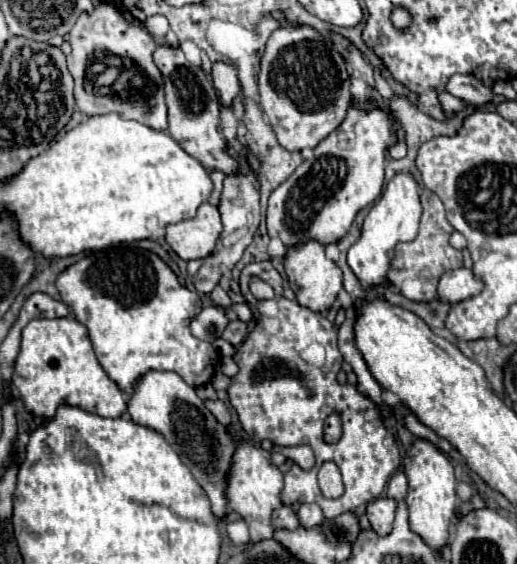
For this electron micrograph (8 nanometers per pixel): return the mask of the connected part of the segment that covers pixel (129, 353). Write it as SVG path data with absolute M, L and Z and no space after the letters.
M114 247L114 251L100 251L88 255L78 263L70 265L64 273L60 273L56 287L60 291L62 301L68 307L72 307L74 317L82 325L86 325L100 365L126 395L132 395L136 383L148 371L154 369L174 371L190 387L200 387L210 383L220 355L210 343L194 339L188 327L194 315L198 315L198 311L202 309L202 301L196 291L188 291L184 285L180 285L172 269L152 251L144 251L138 247Z

